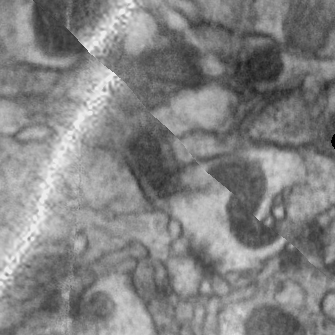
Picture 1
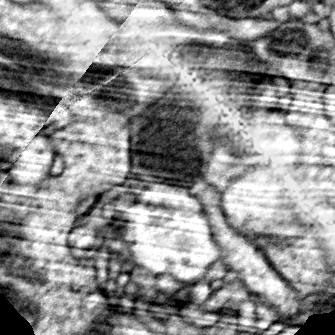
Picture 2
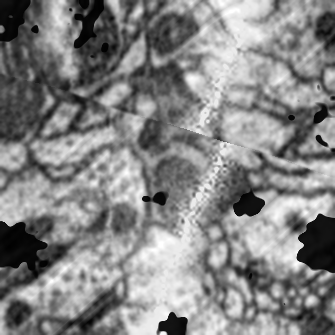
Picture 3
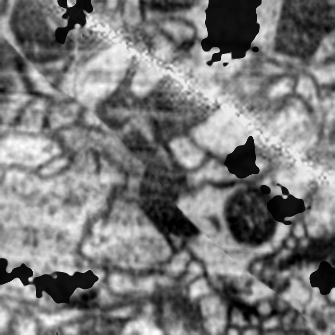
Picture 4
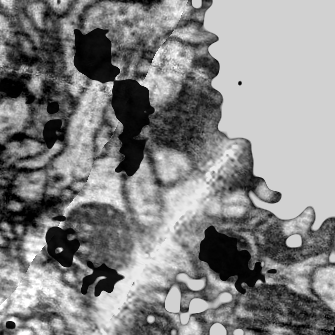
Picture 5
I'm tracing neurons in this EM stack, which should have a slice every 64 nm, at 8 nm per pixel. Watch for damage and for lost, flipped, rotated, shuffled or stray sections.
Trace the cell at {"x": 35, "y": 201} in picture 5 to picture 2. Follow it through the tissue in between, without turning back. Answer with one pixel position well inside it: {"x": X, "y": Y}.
{"x": 80, "y": 240}

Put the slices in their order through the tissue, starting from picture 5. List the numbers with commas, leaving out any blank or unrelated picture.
5, 1, 4, 3, 2

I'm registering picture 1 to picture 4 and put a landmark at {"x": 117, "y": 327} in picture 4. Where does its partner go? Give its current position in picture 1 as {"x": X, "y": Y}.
{"x": 88, "y": 281}

